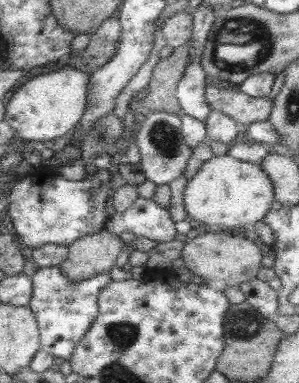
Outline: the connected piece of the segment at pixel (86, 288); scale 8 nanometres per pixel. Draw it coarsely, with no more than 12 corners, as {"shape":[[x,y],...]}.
{"shape":[[61,267],[32,275],[42,349],[73,357],[99,317],[101,272],[71,280]]}

